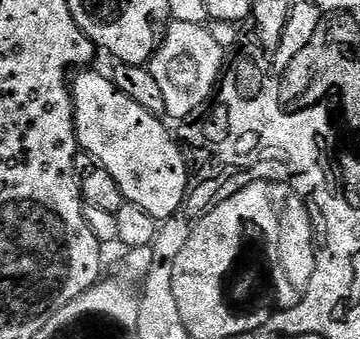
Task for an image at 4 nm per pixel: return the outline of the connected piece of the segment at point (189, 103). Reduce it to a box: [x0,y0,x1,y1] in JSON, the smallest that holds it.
[150,20,225,121]

